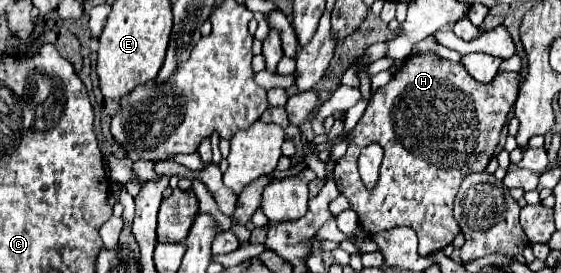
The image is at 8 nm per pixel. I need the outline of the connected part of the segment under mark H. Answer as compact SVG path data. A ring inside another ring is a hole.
M435 54L407 58L401 72L373 92L365 114L349 132L347 154L333 170L333 180L357 212L361 230L373 236L397 226L409 226L417 232L421 256L449 246L461 234L453 218L455 194L467 174L483 172L489 164L507 114L519 96L519 82L519 72L499 72L493 82L481 84L463 66ZM359 136L363 136L361 148L367 146L365 142L377 142L385 150L375 190L366 188L357 170Z

